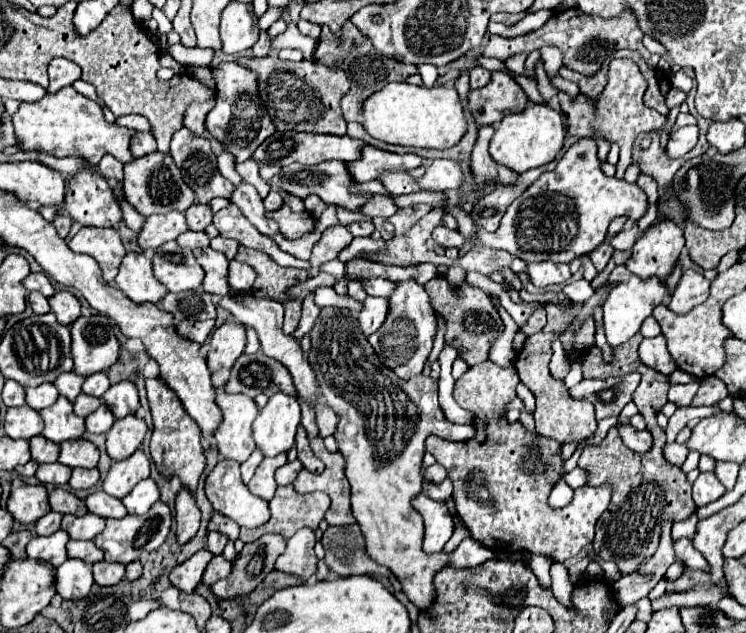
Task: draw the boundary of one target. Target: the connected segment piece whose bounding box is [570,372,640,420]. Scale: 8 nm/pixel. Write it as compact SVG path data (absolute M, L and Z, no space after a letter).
M638 372L620 378L584 378L570 388L570 394L572 398L590 400L596 406L596 420L602 420L622 412L622 408L632 400L638 382Z

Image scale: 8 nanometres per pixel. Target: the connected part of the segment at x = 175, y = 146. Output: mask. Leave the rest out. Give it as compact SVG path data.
M180 128L172 136L170 154L172 154L174 162L178 164L178 168L182 170L184 182L194 190L194 194L196 194L200 204L208 204L212 198L226 198L226 200L230 200L230 194L234 192L234 186L230 182L226 182L226 178L222 178L222 174L218 172L216 156L212 154L210 144L208 144L208 140L204 136L194 136L188 128Z

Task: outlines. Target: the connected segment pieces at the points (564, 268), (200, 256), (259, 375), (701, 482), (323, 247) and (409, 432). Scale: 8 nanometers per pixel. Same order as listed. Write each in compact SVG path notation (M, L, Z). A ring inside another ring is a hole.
M532 262L528 264L528 274L530 282L540 288L566 282L572 276L568 264L556 264L556 262Z
M196 248L192 250L200 266L206 270L204 278L204 290L210 294L228 294L228 258L222 252L216 252L212 248Z
M262 352L242 354L238 362L234 362L230 370L230 380L226 382L226 392L242 392L252 398L260 392L268 392L270 396L278 390L296 396L290 372L278 360L264 356Z
M702 472L696 478L696 482L692 484L692 498L694 498L696 506L704 506L708 502L714 502L724 492L726 492L726 488L722 486L722 482L718 482L718 478L714 478L714 472Z
M338 224L338 226L332 226L330 230L324 230L322 232L322 238L320 242L312 248L312 258L310 258L310 270L308 270L309 276L316 276L320 272L320 266L328 260L334 260L338 256L338 252L342 250L342 240L346 242L344 248L350 244L354 236L346 230L346 226ZM312 268L318 268L318 272L314 272Z
M319 287L315 291L314 302L322 310L314 330L310 332L312 348L308 362L316 372L322 396L340 418L334 438L340 454L346 458L354 518L366 538L368 554L378 564L388 566L402 582L402 590L410 602L424 610L434 602L432 578L438 570L444 566L474 568L492 556L492 550L474 538L466 538L450 554L426 554L422 550L424 522L412 506L412 500L422 492L422 464L418 464L416 458L424 454L422 440L430 434L452 436L452 423L473 422L472 413L452 400L452 390L456 384L452 378L452 362L458 354L456 350L450 350L450 346L444 346L442 356L438 358L442 368L440 382L424 374L410 380L400 380L390 368L380 364L374 348L362 330L358 330L358 318L350 310L360 312L362 302L348 295L340 296L331 287ZM328 306L339 308L323 308ZM426 392L438 392L444 414L440 410L432 410L432 398L436 398L436 394Z

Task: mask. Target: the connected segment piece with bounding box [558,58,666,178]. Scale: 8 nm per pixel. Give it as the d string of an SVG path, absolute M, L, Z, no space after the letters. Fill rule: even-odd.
M630 58L612 60L608 66L608 84L604 86L602 94L596 98L586 98L586 94L578 94L576 98L568 96L566 92L558 92L562 112L568 122L568 136L602 136L612 144L620 144L620 157L616 164L616 178L623 178L628 166L632 164L632 148L634 140L640 134L648 134L654 130L664 128L666 116L658 114L656 110L648 108L642 102L644 96L644 76L640 74L638 66Z

